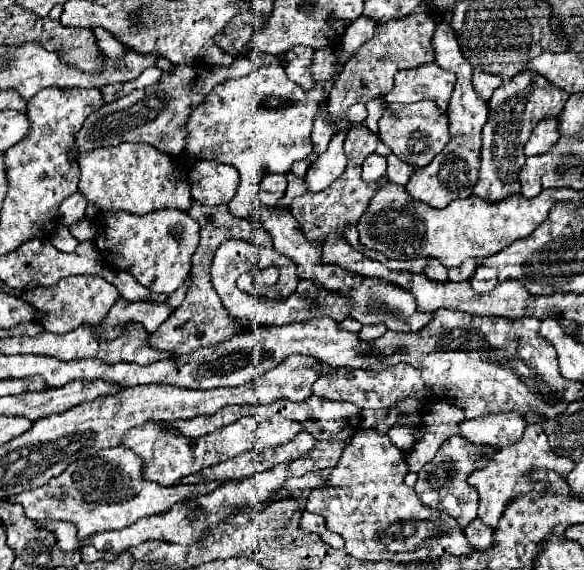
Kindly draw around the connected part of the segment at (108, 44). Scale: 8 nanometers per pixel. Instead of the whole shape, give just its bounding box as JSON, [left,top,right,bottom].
[93,28,125,58]

